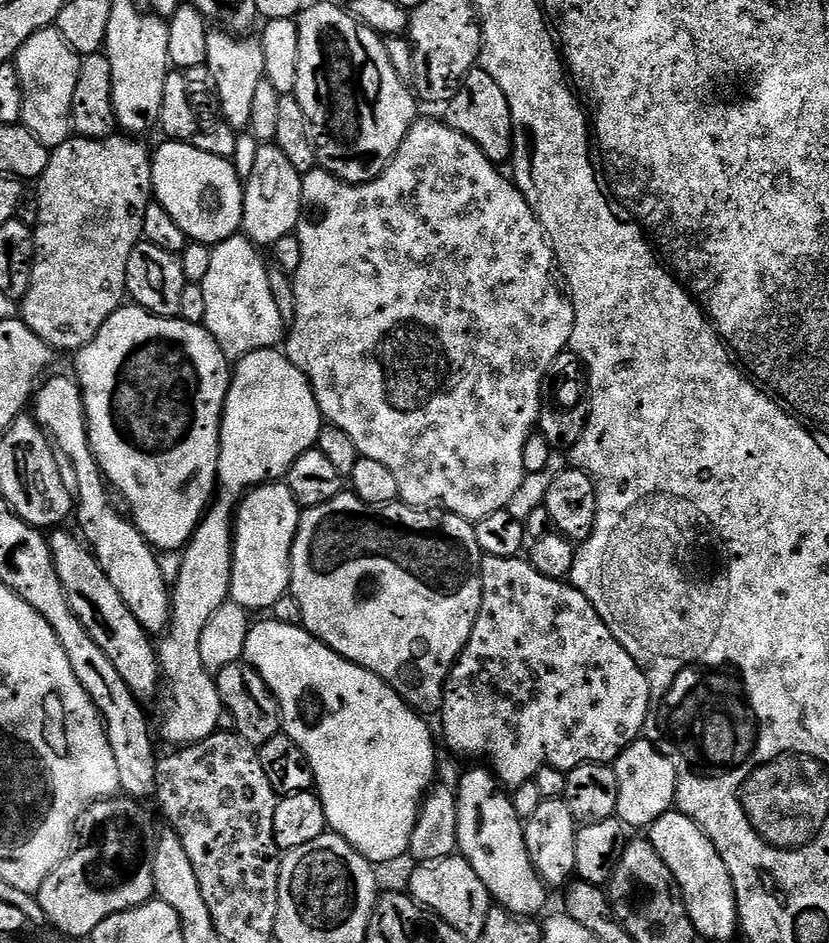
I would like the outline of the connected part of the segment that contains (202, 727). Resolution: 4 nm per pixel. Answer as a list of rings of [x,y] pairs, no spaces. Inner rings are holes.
[[[263,348],[257,352],[251,352],[245,356],[239,357],[235,361],[234,371],[232,373],[232,384],[228,387],[228,397],[224,403],[224,417],[220,423],[220,461],[218,462],[218,491],[215,493],[214,499],[208,505],[208,511],[204,517],[200,519],[200,525],[194,530],[191,540],[184,546],[182,550],[182,570],[178,574],[175,584],[171,585],[170,595],[172,598],[172,619],[168,621],[168,630],[159,637],[158,640],[158,655],[160,658],[160,675],[162,677],[163,687],[168,687],[168,705],[164,708],[164,721],[161,722],[160,728],[158,724],[158,736],[161,741],[172,744],[168,746],[187,746],[190,744],[201,744],[206,738],[210,738],[221,727],[220,716],[225,715],[224,703],[220,701],[218,694],[218,686],[213,673],[208,671],[208,667],[204,665],[204,651],[200,649],[202,646],[202,634],[206,630],[206,622],[210,622],[210,618],[215,612],[220,609],[223,604],[229,603],[230,597],[230,578],[232,577],[232,529],[234,527],[234,513],[241,500],[245,495],[252,491],[253,488],[258,488],[262,484],[270,484],[280,482],[288,475],[288,468],[293,464],[298,457],[304,452],[309,452],[316,447],[316,439],[322,427],[322,417],[320,407],[314,398],[314,390],[310,386],[310,382],[302,374],[302,370],[298,370],[298,366],[294,366],[288,361],[287,355],[283,351],[276,348]]]

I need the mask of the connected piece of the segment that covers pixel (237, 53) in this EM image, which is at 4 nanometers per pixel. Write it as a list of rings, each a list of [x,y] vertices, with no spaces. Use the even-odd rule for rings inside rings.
[[[223,30],[209,31],[206,38],[206,72],[212,75],[211,87],[220,104],[223,123],[237,130],[248,128],[250,110],[254,107],[254,93],[258,82],[264,79],[266,58],[262,54],[259,43],[252,38],[233,36]]]

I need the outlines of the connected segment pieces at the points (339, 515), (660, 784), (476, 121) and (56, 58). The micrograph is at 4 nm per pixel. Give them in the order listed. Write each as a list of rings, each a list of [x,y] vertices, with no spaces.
[[[341,494],[322,506],[305,508],[300,514],[300,525],[292,547],[292,586],[290,594],[302,606],[300,624],[311,636],[318,638],[330,650],[337,652],[342,658],[370,670],[378,678],[387,682],[395,692],[404,699],[411,708],[421,714],[439,713],[444,701],[444,687],[452,667],[464,653],[466,642],[474,630],[474,622],[478,618],[478,610],[482,606],[482,578],[480,577],[480,561],[482,553],[478,546],[476,529],[473,521],[455,516],[453,512],[440,510],[421,510],[409,504],[397,502],[384,504],[380,509],[362,502],[355,494]]]
[[[641,738],[614,761],[618,778],[618,806],[616,816],[629,829],[647,830],[662,814],[673,811],[676,803],[676,777],[678,775],[674,762],[670,762],[668,753],[652,744],[648,739]]]
[[[477,66],[466,74],[460,89],[454,94],[454,98],[448,101],[443,109],[442,119],[450,125],[458,134],[466,134],[486,158],[497,166],[504,166],[512,158],[512,119],[510,118],[510,102],[506,102],[506,94],[498,87],[498,82],[490,78],[484,69]]]
[[[56,27],[43,28],[25,42],[14,57],[18,78],[22,86],[22,118],[20,123],[42,146],[57,148],[73,139],[72,107],[74,106],[74,86],[78,86],[80,56],[62,38]]]

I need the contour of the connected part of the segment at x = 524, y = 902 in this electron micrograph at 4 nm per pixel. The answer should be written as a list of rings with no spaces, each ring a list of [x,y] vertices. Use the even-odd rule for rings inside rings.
[[[472,766],[456,788],[458,802],[458,852],[474,866],[488,893],[499,907],[515,916],[535,917],[550,895],[536,873],[524,837],[525,821],[514,810],[512,797],[487,767]]]

